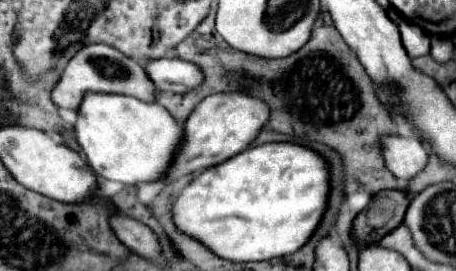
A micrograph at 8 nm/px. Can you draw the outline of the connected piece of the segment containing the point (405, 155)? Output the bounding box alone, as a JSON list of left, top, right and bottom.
[380,136,428,184]

